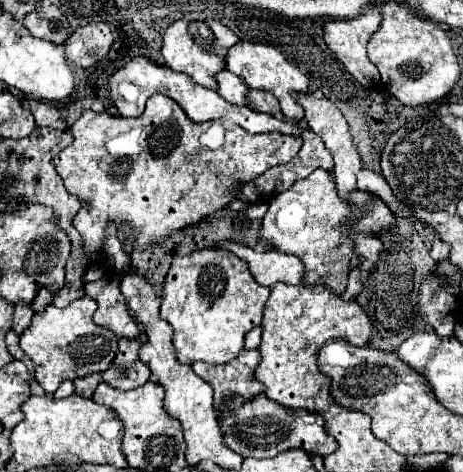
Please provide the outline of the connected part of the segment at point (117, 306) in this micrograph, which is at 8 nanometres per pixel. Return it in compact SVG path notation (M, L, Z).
M104 272L104 276L96 282L86 282L86 296L98 302L98 310L94 314L94 322L102 328L108 328L116 334L116 338L138 336L138 324L130 316L126 300L118 288L118 276L114 272Z

